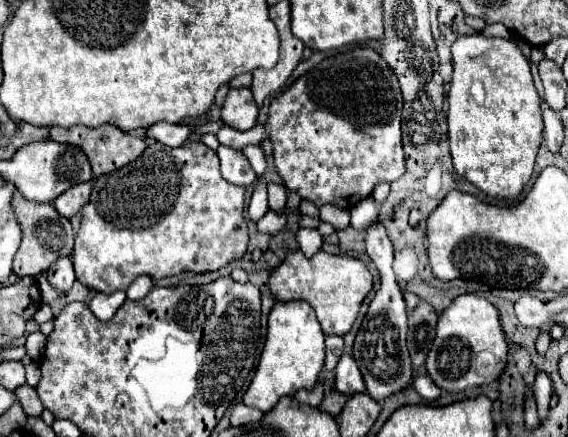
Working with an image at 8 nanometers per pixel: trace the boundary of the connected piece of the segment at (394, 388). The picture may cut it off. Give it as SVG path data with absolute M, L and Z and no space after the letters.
M381 221L371 223L365 231L365 243L367 243L367 255L373 259L381 273L381 289L377 291L375 299L369 305L369 311L361 323L361 329L355 337L353 345L353 359L359 365L359 371L365 379L367 391L375 401L383 401L385 397L403 391L411 383L411 359L407 353L405 345L405 335L407 335L407 309L403 301L403 293L395 281L391 263L393 263L393 245L385 233L385 227Z

